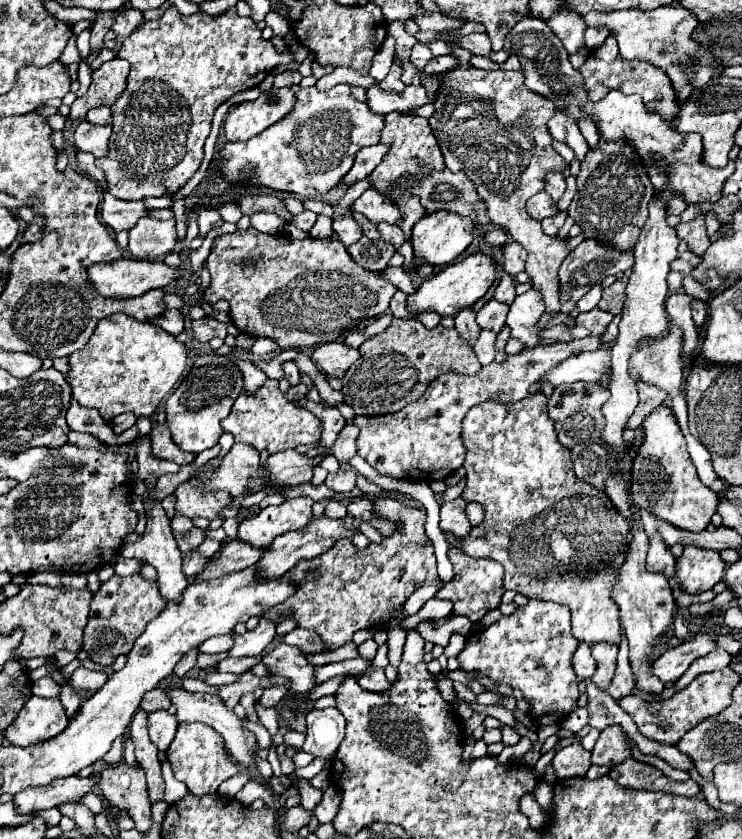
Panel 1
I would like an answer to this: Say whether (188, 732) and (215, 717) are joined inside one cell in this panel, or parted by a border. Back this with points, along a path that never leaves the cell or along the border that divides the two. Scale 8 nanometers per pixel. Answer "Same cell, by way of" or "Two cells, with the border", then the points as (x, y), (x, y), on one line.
Two cells, with the border (179, 722), (200, 722), (214, 729), (216, 733), (223, 737), (228, 753), (243, 768)

